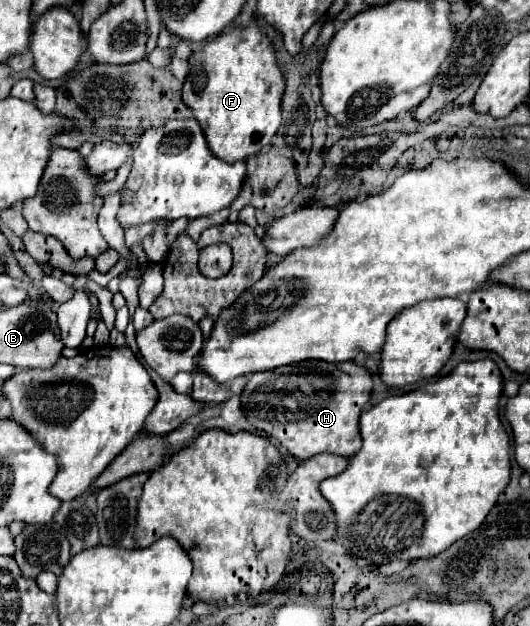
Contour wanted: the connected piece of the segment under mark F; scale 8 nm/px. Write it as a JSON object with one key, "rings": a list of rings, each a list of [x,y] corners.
{"rings":[[[252,21],[246,29],[240,31],[226,27],[224,33],[204,43],[204,49],[194,53],[188,61],[190,73],[184,81],[182,101],[194,111],[194,117],[204,131],[210,151],[218,159],[228,163],[236,163],[238,159],[256,155],[264,145],[270,143],[280,127],[280,101],[284,93],[284,75],[276,63],[276,53],[270,47],[270,41],[260,31],[258,23]]]}

